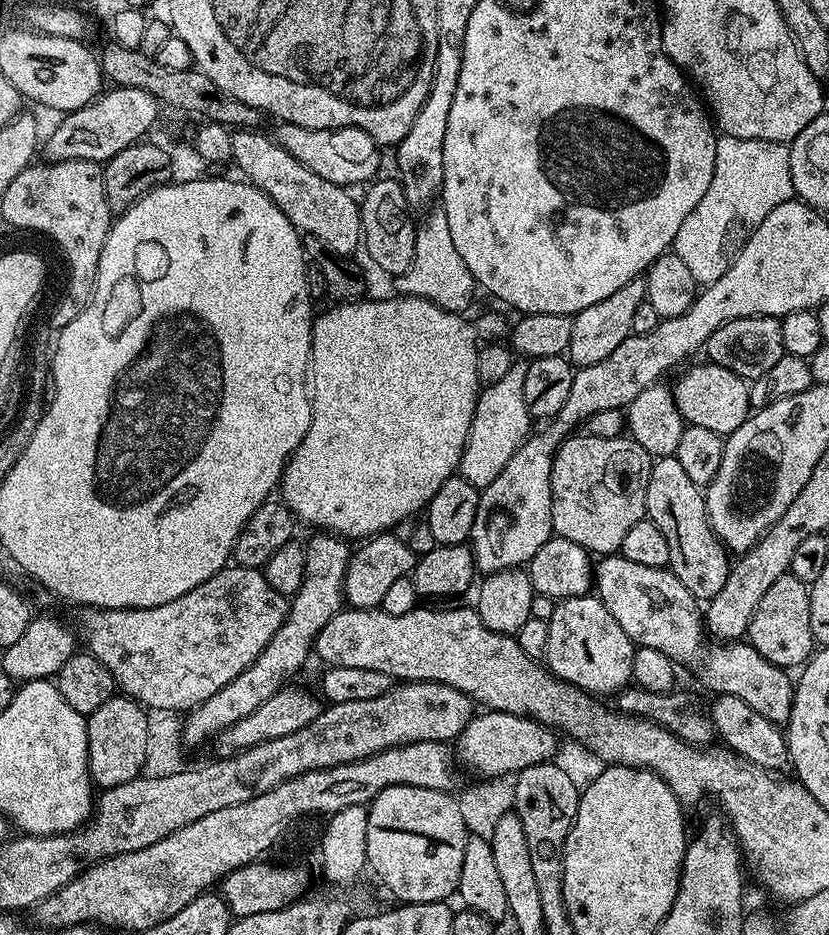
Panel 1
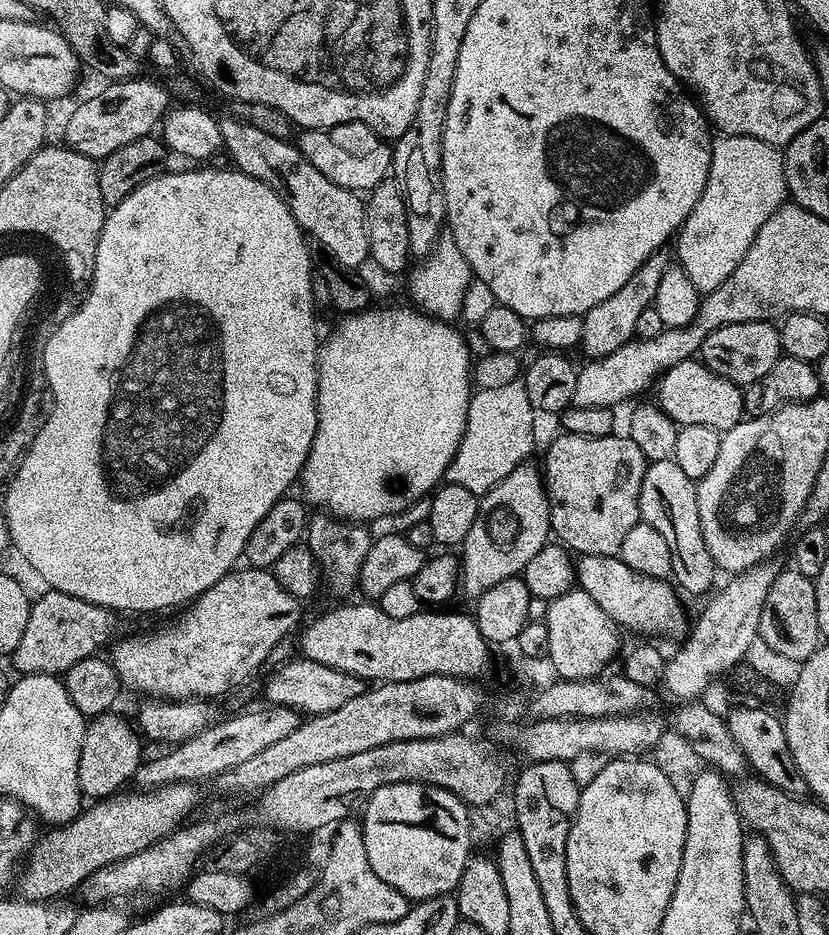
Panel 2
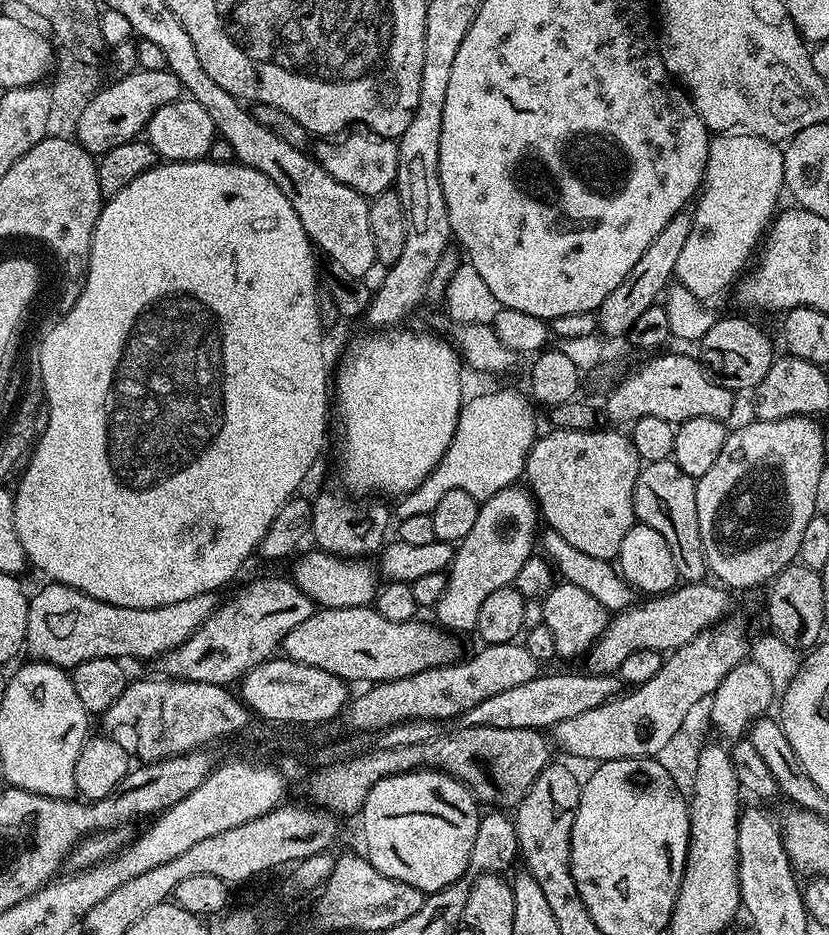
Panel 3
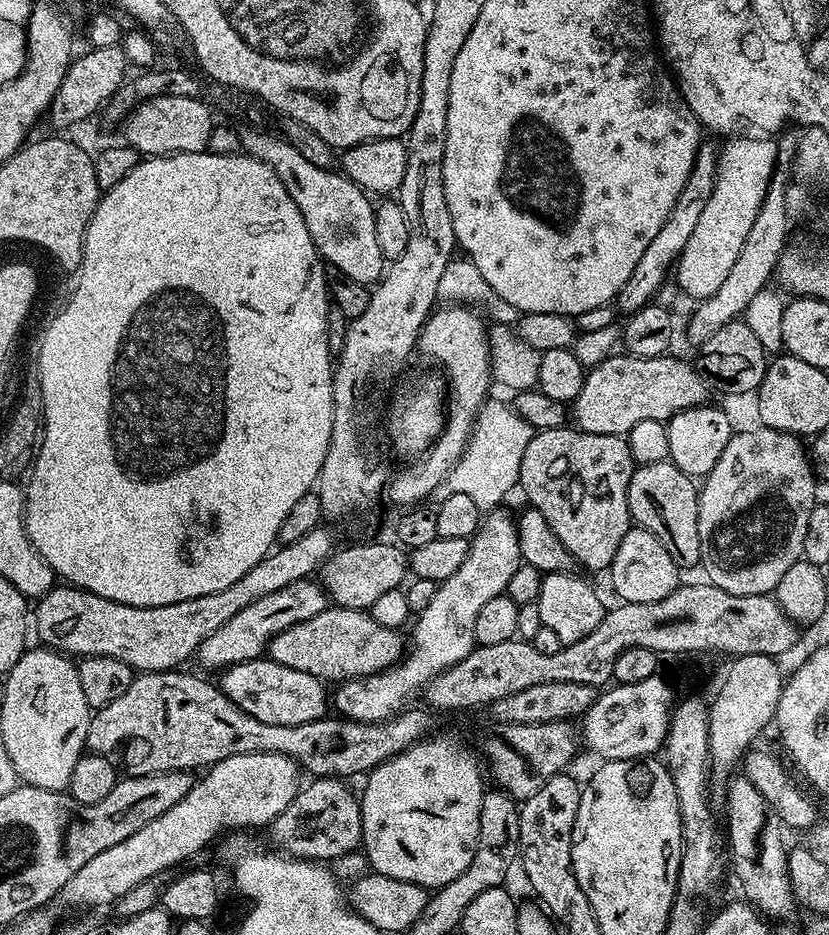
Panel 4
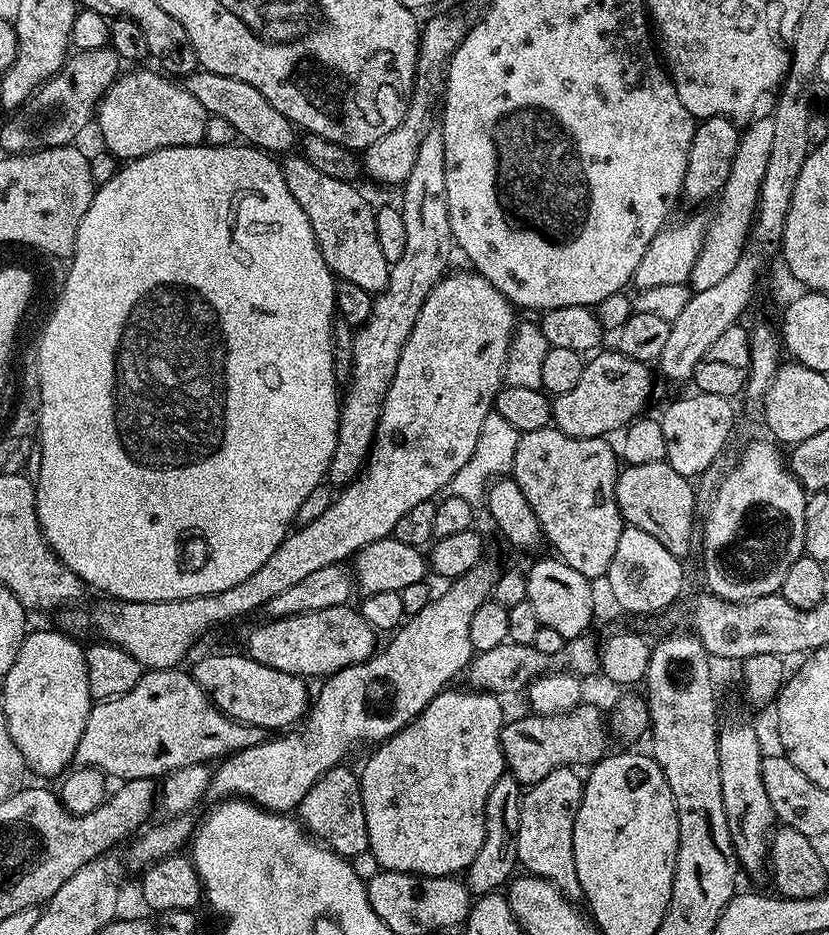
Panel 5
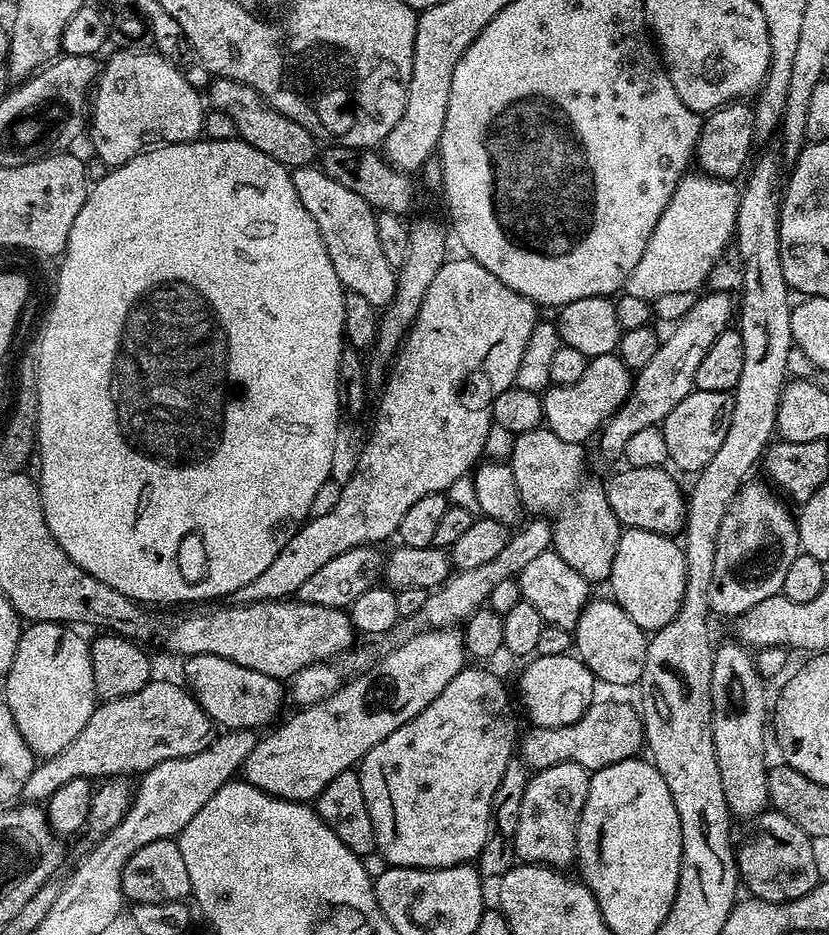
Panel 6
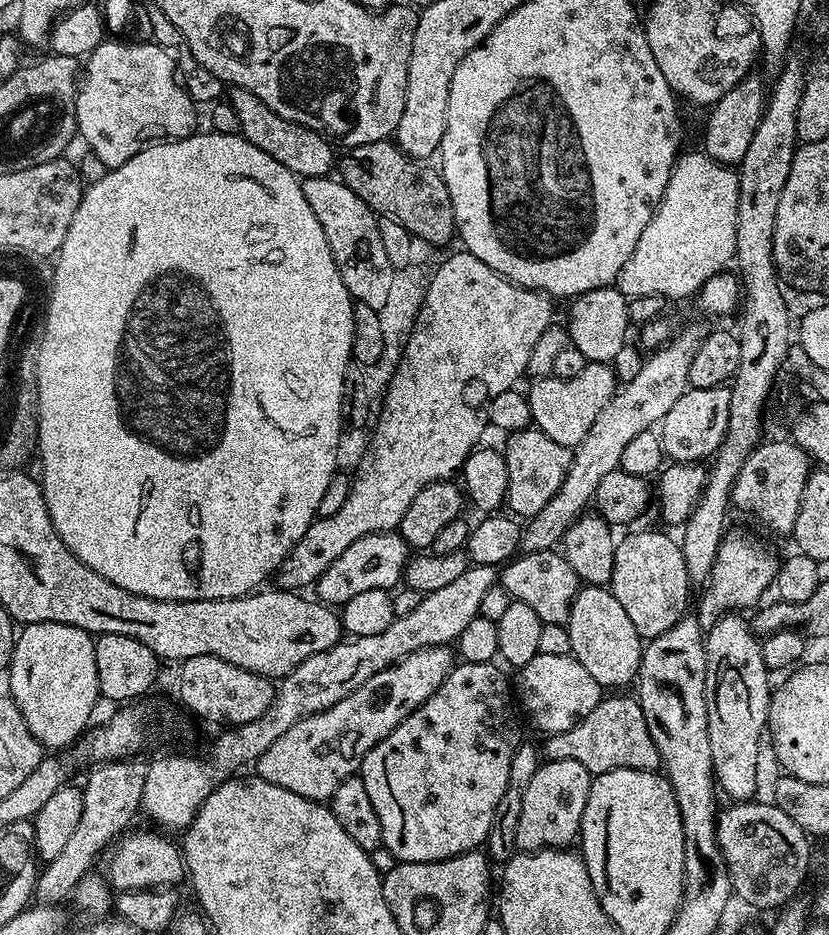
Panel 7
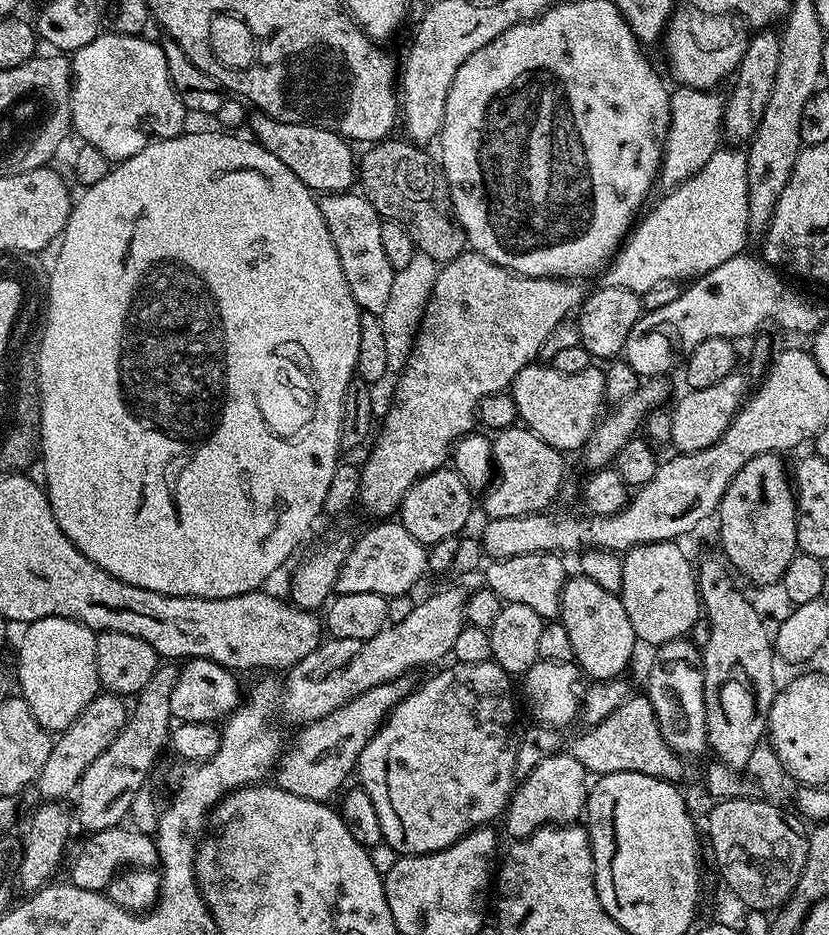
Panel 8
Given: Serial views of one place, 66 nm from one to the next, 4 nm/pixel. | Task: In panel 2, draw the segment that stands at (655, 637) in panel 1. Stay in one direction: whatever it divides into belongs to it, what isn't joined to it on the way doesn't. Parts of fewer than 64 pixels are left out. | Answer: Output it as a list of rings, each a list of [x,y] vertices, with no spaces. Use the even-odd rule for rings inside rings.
[[[584,555],[574,564],[579,589],[586,592],[602,607],[617,627],[644,634],[679,637],[688,626],[686,614],[676,594],[677,589],[668,581],[638,574],[617,556]]]

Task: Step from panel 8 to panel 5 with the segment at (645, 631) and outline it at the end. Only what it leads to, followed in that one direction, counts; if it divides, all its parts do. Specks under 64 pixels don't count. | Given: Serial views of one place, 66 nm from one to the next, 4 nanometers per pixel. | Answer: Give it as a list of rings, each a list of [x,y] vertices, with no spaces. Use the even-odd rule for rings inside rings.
[[[626,526],[622,538],[618,538],[618,547],[614,549],[606,583],[618,607],[636,616],[652,616],[655,612],[666,611],[679,598],[684,588],[684,568],[680,564],[683,564],[681,557],[670,554],[654,534]]]

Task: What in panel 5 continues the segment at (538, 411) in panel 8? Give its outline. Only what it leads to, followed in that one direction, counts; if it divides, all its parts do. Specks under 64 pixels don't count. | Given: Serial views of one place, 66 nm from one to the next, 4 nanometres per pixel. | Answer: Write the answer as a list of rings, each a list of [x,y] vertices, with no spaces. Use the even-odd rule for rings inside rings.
[[[619,350],[602,351],[597,351],[592,356],[593,360],[589,359],[585,363],[582,379],[574,386],[574,390],[566,390],[566,394],[551,401],[551,423],[574,438],[594,438],[609,434],[615,428],[623,429],[643,413],[640,411],[647,406],[652,396],[653,369],[649,365],[623,356]]]

